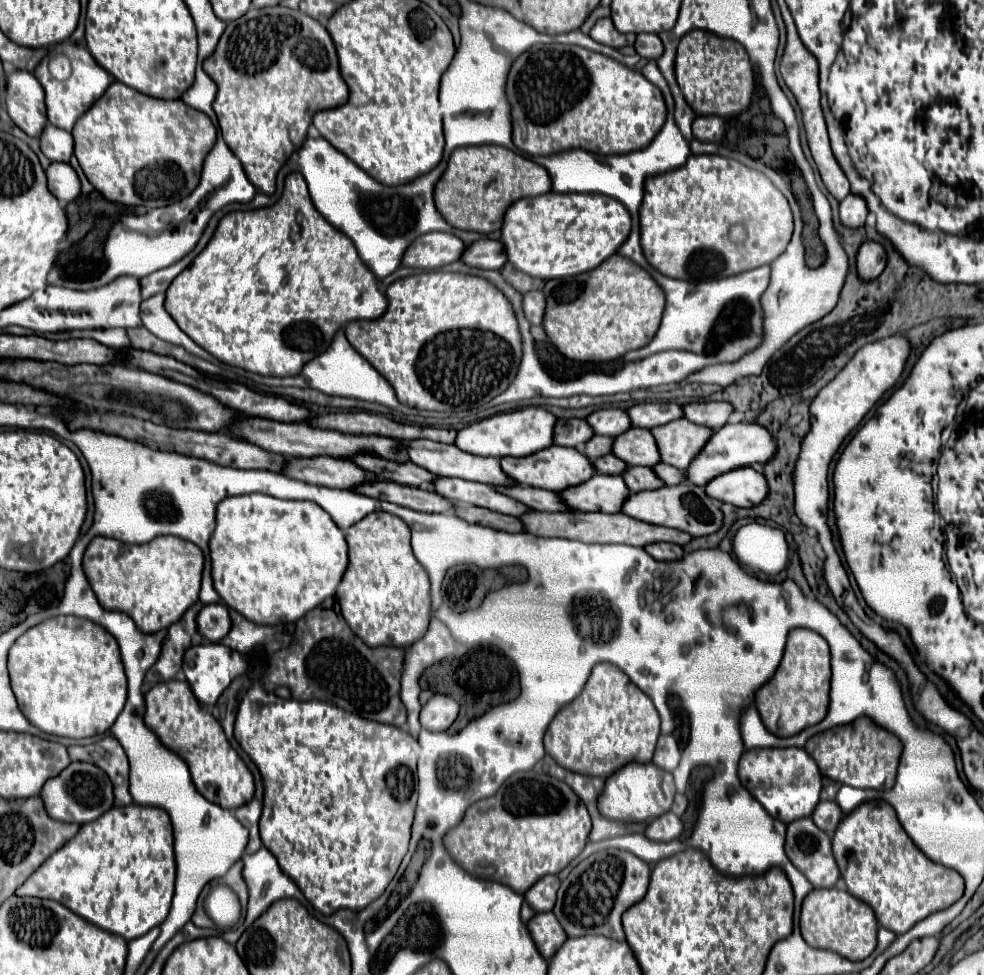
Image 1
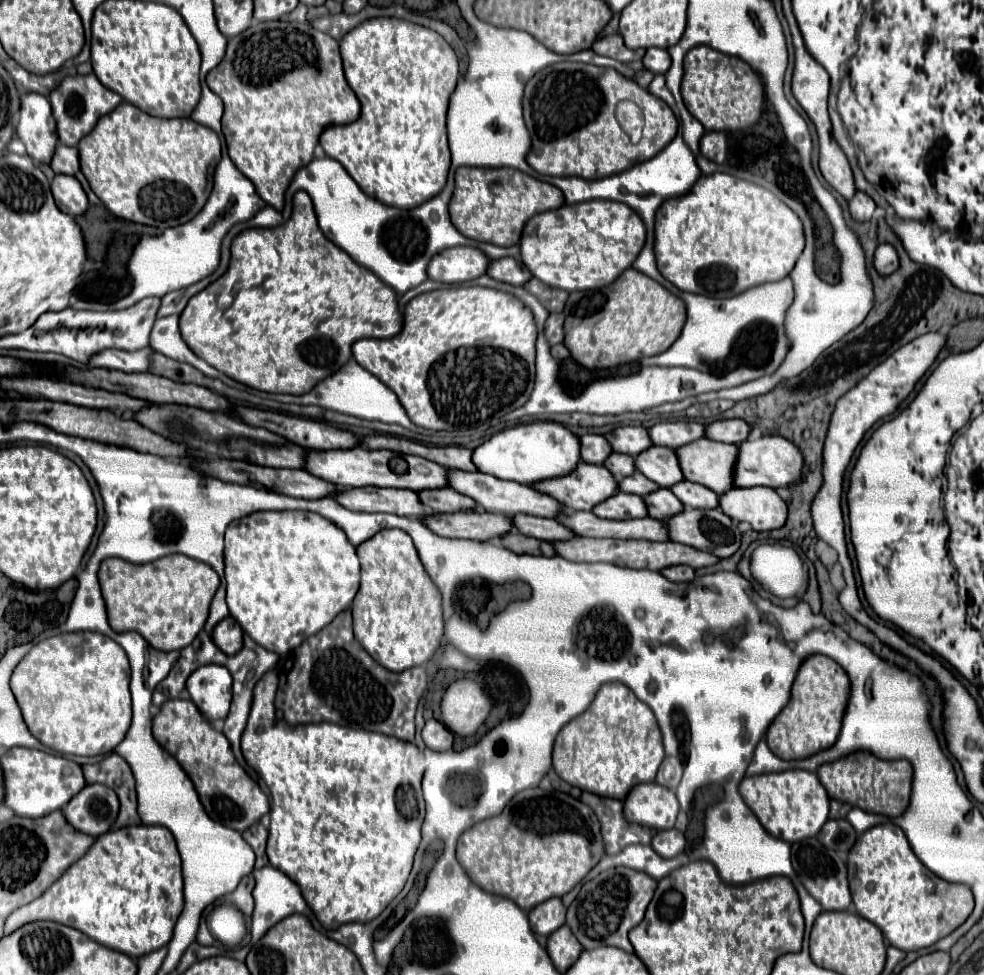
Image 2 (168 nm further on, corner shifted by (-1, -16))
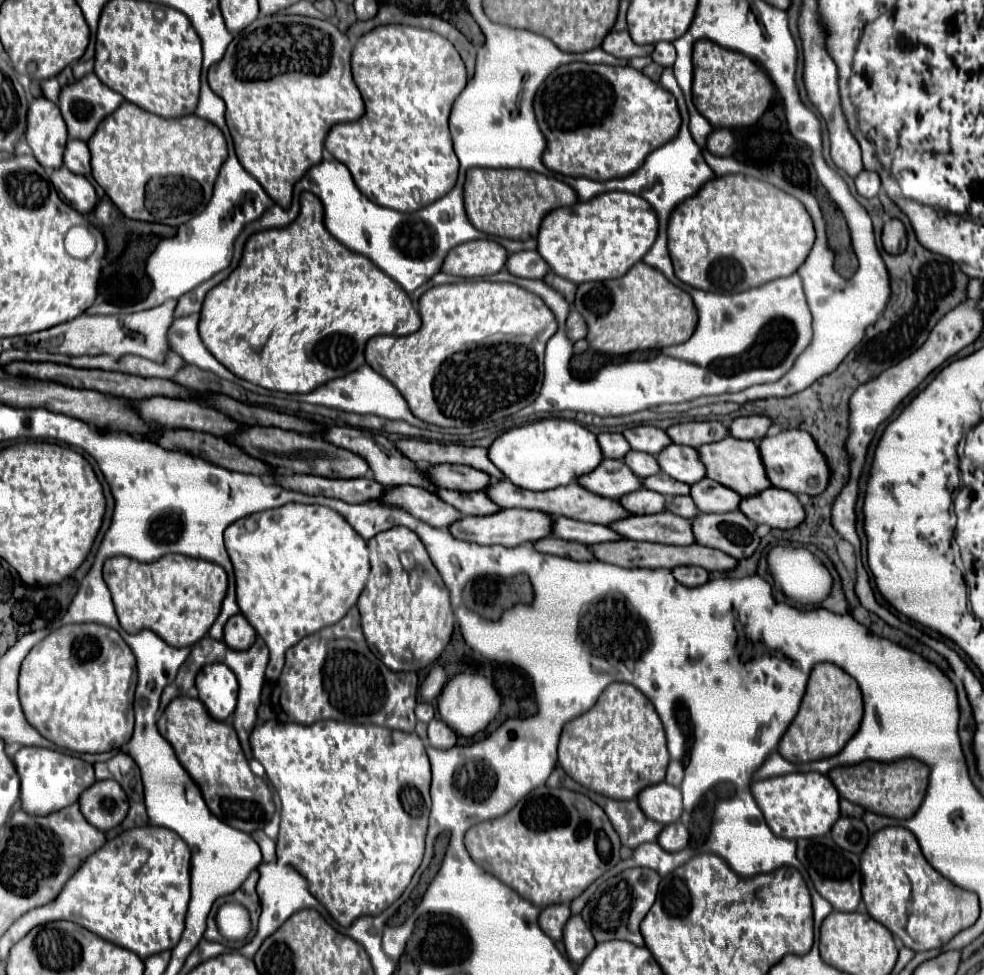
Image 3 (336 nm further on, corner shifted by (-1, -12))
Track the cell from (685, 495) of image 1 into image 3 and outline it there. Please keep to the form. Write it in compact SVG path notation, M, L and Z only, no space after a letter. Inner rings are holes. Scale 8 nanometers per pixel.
M739 510L725 514L697 514L691 520L691 528L697 544L717 548L737 560L751 556L759 544L755 524Z

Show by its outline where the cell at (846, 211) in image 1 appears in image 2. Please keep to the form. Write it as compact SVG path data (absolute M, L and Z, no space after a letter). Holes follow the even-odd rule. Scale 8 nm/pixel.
M855 192L855 196L851 198L849 202L849 210L851 210L851 216L859 222L863 220L869 220L873 216L873 210L875 210L875 202L871 200L869 194L865 192Z

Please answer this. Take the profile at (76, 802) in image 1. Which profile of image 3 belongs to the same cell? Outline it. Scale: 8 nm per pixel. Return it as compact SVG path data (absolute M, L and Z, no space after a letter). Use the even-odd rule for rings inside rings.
M97 780L89 786L79 796L79 806L85 820L103 832L117 826L129 810L123 788L113 780Z

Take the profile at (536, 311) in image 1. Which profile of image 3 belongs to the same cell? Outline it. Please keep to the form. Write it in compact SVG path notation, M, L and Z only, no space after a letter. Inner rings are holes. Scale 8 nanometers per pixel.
M571 310L569 312L569 316L567 316L567 338L569 340L581 340L581 338L585 338L585 322L583 322L583 318L581 318L581 314L577 312L577 310Z

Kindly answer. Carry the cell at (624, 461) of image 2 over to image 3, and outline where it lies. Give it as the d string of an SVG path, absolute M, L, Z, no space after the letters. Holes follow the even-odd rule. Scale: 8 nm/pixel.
M629 450L627 456L623 458L623 462L631 468L631 472L633 472L637 478L647 478L647 476L653 476L653 474L659 472L655 456L645 454L645 452Z

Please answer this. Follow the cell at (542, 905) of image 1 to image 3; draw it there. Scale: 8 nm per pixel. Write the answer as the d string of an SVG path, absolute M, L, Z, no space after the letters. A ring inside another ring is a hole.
M551 904L541 910L539 926L549 938L561 940L561 930L563 930L565 922L569 920L569 916L571 916L571 912L569 912L567 904Z

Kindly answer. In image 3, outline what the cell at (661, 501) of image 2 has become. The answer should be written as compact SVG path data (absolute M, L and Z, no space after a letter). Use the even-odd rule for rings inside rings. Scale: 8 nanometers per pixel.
M675 496L675 498L669 498L665 510L673 512L677 516L683 516L683 518L691 518L691 516L697 514L697 508L695 508L691 496Z

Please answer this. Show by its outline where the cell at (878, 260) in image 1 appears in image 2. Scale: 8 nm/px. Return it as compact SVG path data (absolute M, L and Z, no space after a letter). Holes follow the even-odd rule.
M879 244L875 250L875 268L879 274L891 274L899 268L897 250L891 244Z

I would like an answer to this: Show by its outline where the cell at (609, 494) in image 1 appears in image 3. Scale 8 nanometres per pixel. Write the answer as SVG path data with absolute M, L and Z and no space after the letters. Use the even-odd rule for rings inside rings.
M639 488L639 490L619 498L619 504L631 514L657 514L657 512L665 510L665 496Z

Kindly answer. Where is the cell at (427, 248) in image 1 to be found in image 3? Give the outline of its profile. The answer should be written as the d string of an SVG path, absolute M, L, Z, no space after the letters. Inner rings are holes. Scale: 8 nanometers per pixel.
M471 240L459 244L449 250L441 272L461 276L461 278L477 278L497 274L507 260L507 252L493 240Z

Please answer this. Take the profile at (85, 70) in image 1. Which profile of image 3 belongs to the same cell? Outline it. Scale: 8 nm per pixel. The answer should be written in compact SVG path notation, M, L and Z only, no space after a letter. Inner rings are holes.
M93 72L91 74L85 74L81 80L75 80L73 84L67 84L61 88L61 94L59 94L59 108L61 108L61 114L63 114L63 120L67 124L67 132L69 132L69 138L77 138L77 140L89 140L89 136L95 132L97 124L109 116L113 110L119 108L119 104L123 102L123 96L117 94L115 90L107 88Z

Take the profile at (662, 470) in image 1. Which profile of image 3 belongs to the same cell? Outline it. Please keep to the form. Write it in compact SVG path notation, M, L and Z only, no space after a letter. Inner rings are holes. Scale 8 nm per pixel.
M703 478L697 484L691 484L691 498L699 512L731 512L737 510L741 496L715 480Z

